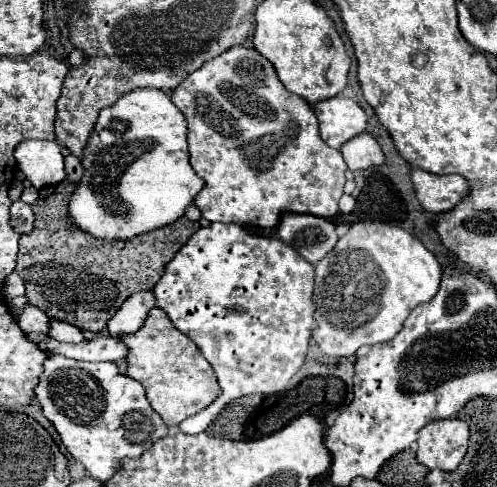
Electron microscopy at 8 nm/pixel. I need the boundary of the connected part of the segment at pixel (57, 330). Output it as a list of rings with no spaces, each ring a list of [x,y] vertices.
[[[50,321],[48,337],[56,339],[60,343],[80,343],[80,341],[84,341],[82,331],[74,329],[74,325],[68,325],[64,321]]]

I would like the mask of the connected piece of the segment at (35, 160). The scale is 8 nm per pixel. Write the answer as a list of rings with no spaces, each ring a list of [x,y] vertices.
[[[22,141],[14,157],[20,171],[36,189],[56,185],[64,179],[64,157],[56,141]]]

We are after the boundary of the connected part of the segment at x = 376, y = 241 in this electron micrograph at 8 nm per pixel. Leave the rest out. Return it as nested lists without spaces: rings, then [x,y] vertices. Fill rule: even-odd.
[[[366,221],[362,225],[354,223],[350,231],[338,239],[336,247],[316,265],[316,287],[314,287],[314,303],[316,303],[316,321],[318,329],[312,339],[326,355],[334,357],[352,357],[364,345],[384,343],[396,337],[398,329],[402,329],[410,311],[430,301],[440,287],[442,269],[436,257],[408,231],[384,223]]]

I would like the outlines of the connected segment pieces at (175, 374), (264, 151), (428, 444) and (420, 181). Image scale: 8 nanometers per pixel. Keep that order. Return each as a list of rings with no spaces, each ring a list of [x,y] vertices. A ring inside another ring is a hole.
[[[152,309],[142,329],[124,335],[120,341],[128,349],[126,375],[146,389],[146,399],[168,427],[180,425],[186,417],[206,409],[220,393],[210,363],[204,361],[200,349],[186,335],[170,325],[170,319],[160,309]]]
[[[238,45],[214,57],[214,61],[190,73],[174,89],[172,103],[188,121],[190,165],[206,181],[206,187],[194,199],[204,219],[272,229],[278,227],[286,213],[308,213],[316,217],[334,217],[338,213],[338,199],[344,195],[346,183],[346,163],[340,151],[322,141],[312,105],[286,91],[274,67],[256,49]]]
[[[456,417],[434,421],[420,429],[418,461],[428,469],[454,471],[466,455],[468,425]]]
[[[418,167],[410,169],[416,199],[426,213],[450,211],[466,193],[468,183],[458,175],[434,175]]]

